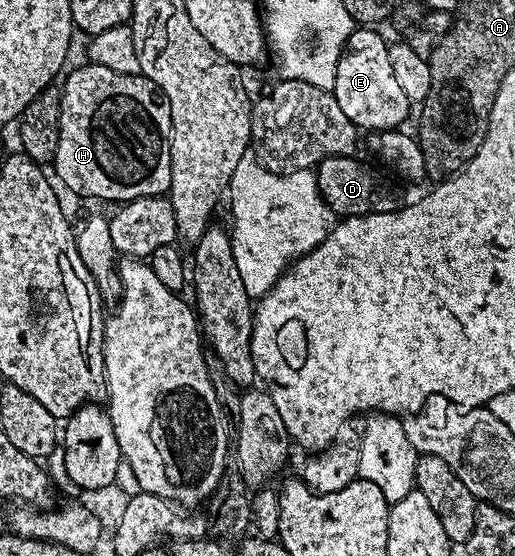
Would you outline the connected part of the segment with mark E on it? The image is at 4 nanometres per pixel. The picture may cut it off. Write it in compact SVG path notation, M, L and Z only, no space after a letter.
M356 29L346 41L344 54L338 61L338 73L331 92L342 108L342 113L365 132L391 131L399 128L408 115L410 104L406 93L394 78L394 68L390 65L389 40L384 40L376 29Z

